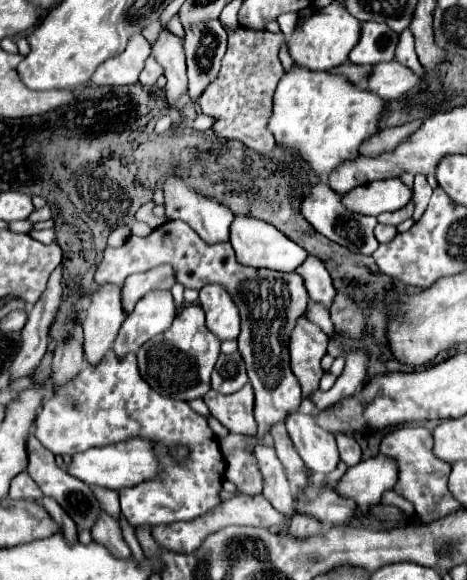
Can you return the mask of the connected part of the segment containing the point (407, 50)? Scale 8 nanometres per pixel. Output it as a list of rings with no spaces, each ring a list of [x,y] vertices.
[[[408,29],[400,33],[400,43],[396,47],[396,61],[410,67],[416,75],[422,75],[422,65],[414,53],[414,37],[410,35]]]

